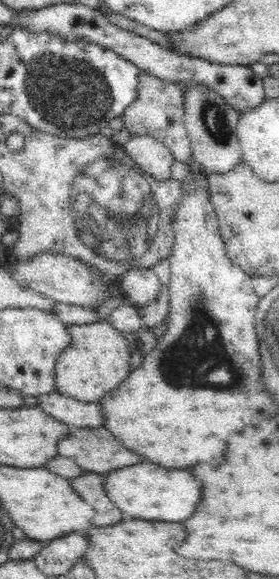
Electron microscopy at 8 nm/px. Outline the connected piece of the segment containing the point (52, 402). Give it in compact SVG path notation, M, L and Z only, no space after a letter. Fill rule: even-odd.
M56 391L36 396L29 401L43 409L44 413L51 414L52 417L70 425L72 428L103 427L103 411L99 402L84 403L76 401Z

